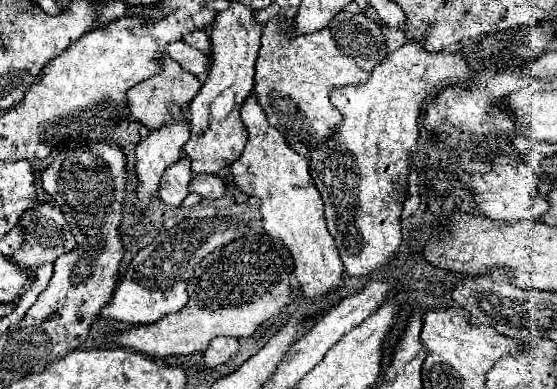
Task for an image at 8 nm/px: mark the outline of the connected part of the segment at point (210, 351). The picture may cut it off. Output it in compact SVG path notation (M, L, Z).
M215 337L215 339L211 339L209 347L203 353L207 367L211 367L211 369L219 367L231 355L235 355L237 349L239 349L239 339L235 339L235 337Z

